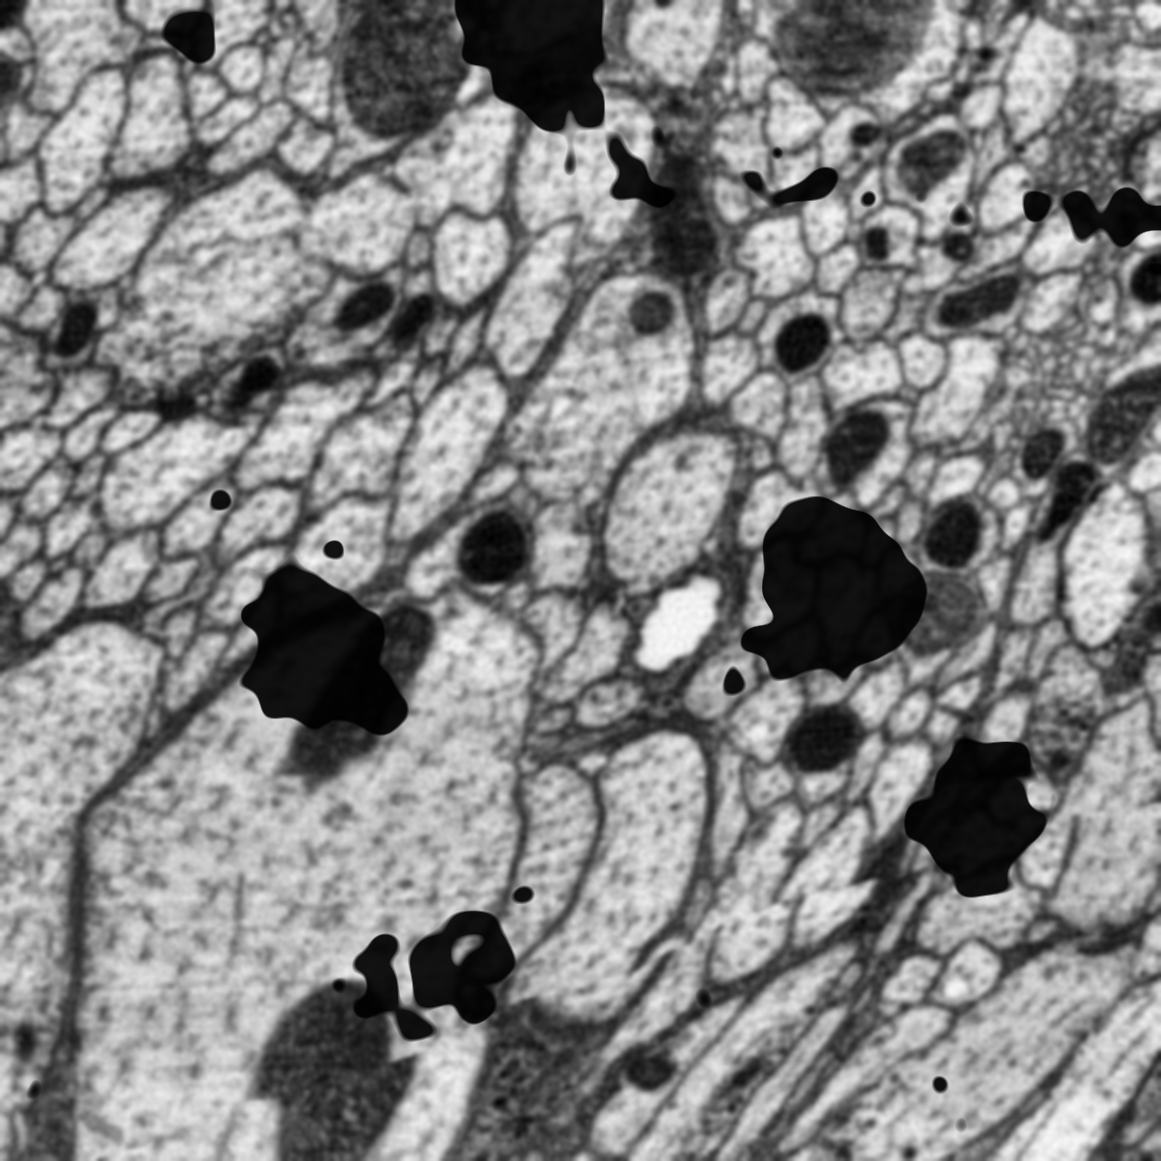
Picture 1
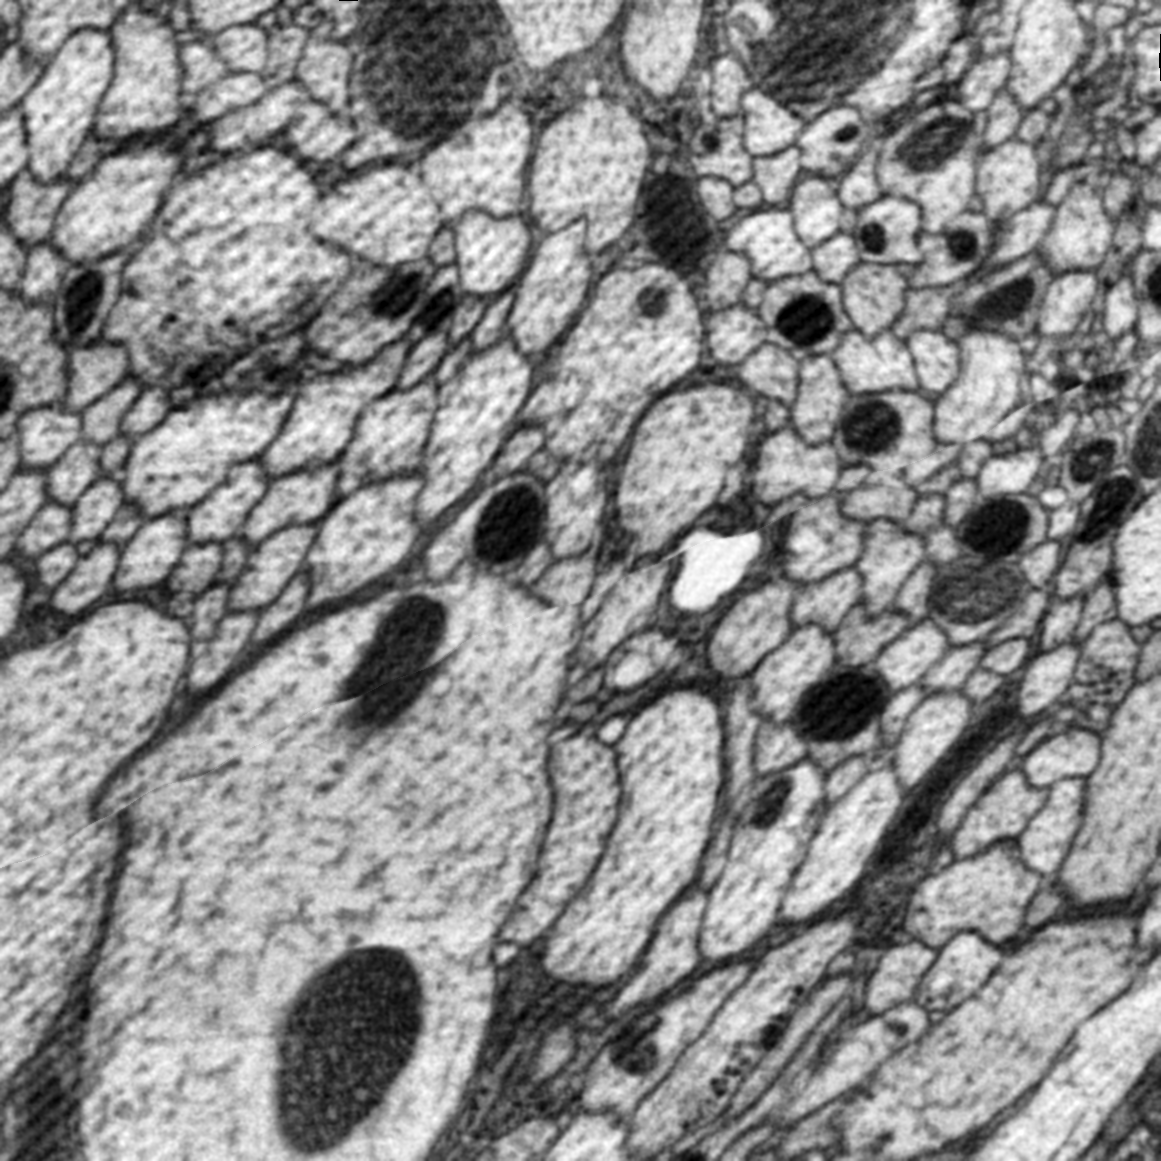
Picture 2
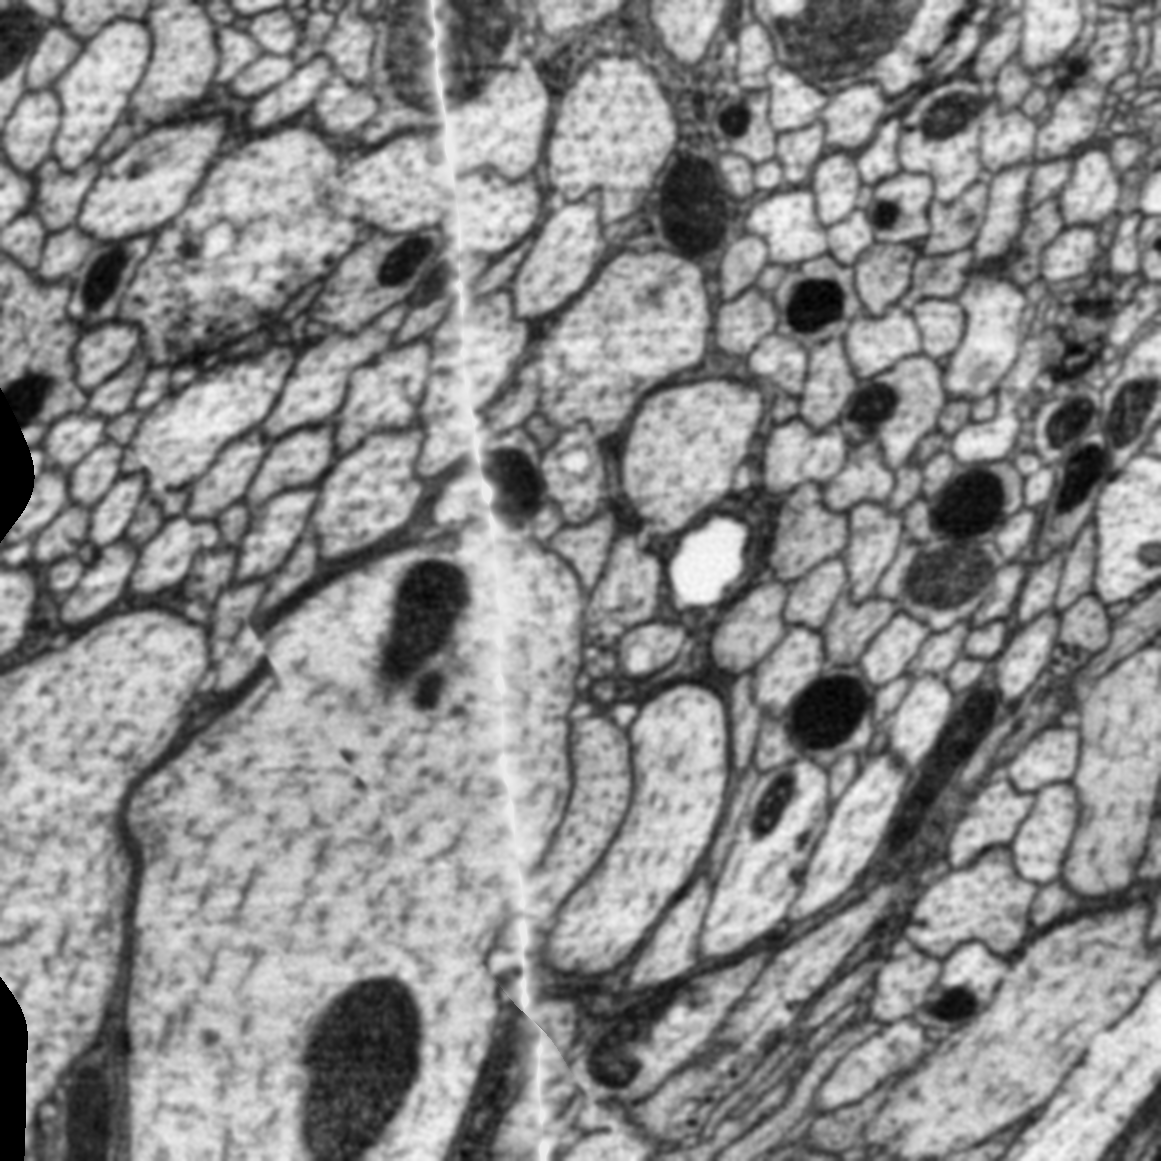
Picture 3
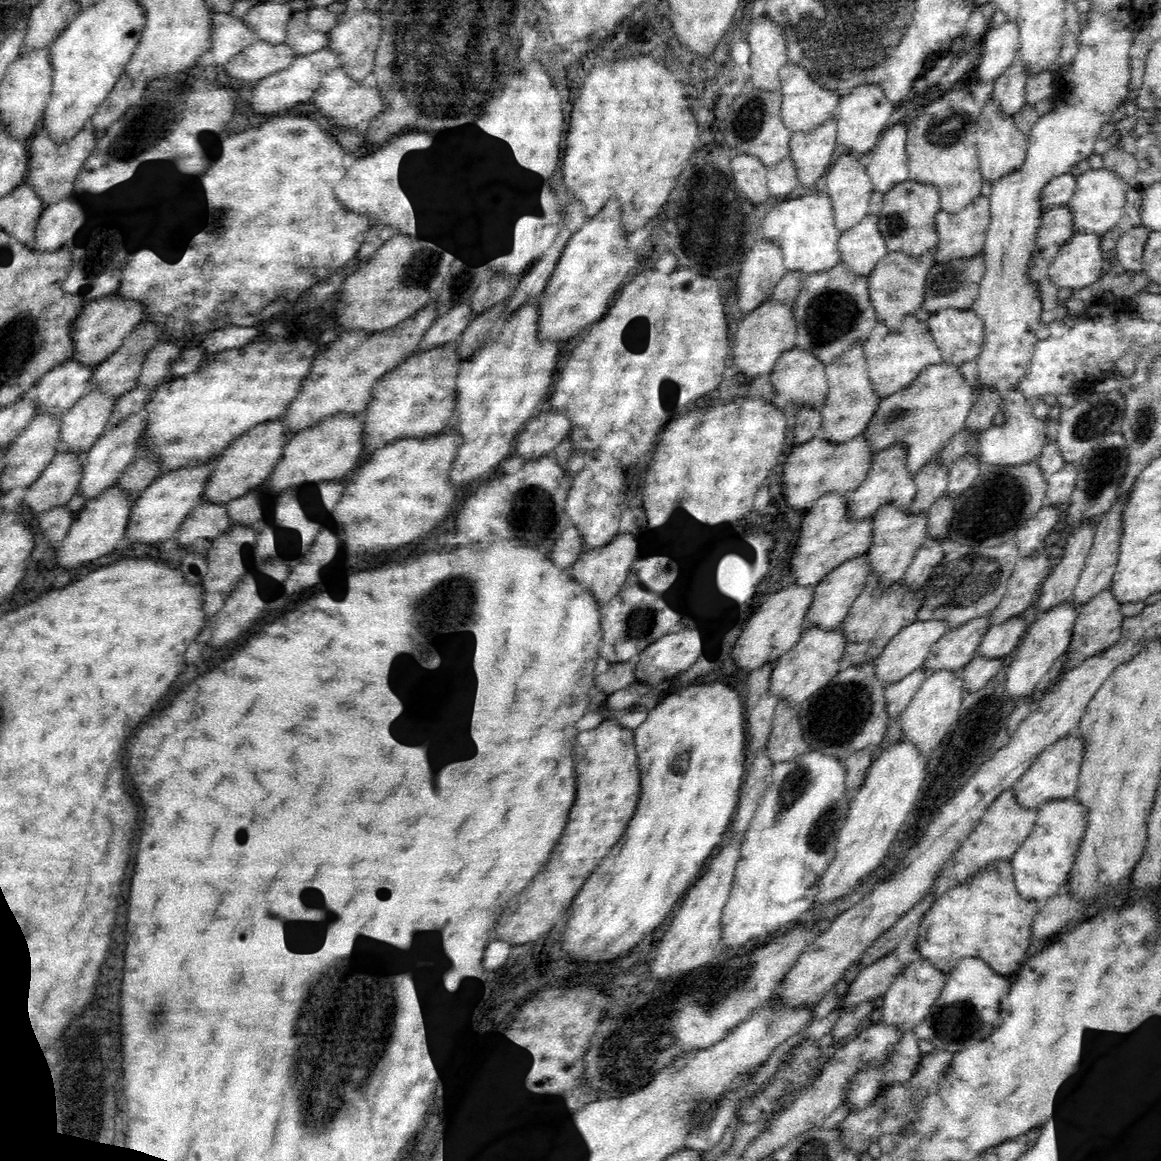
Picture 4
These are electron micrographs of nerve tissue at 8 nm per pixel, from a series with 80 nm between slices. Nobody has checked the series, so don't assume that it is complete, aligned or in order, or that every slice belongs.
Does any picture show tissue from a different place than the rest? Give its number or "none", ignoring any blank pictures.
none

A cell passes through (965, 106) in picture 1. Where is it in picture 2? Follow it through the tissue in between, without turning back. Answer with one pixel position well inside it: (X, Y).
(986, 76)

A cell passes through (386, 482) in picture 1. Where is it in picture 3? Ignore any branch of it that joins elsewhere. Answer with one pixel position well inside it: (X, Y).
(384, 393)

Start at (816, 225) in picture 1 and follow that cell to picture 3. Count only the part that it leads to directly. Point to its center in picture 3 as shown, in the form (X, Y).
(837, 181)

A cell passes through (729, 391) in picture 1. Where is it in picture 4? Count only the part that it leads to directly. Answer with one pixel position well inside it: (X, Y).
(767, 332)

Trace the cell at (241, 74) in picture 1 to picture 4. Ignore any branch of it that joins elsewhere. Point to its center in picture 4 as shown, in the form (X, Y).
(269, 19)

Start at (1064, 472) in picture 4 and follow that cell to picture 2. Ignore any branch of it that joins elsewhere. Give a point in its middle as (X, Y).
(1063, 520)

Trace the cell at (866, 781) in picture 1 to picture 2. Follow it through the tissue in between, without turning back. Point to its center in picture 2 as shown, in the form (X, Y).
(904, 701)

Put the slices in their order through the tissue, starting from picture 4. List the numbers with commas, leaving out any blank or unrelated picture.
4, 3, 2, 1

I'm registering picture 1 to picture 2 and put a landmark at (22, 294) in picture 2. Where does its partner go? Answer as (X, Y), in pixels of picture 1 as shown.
(26, 311)

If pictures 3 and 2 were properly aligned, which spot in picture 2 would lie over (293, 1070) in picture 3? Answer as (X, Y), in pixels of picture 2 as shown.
(276, 1034)

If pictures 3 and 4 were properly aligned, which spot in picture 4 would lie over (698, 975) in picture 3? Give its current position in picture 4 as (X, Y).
(711, 975)

